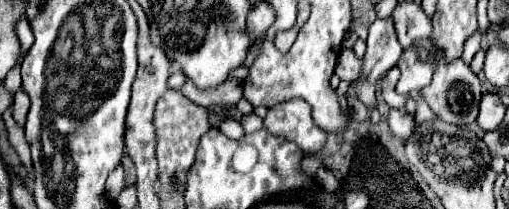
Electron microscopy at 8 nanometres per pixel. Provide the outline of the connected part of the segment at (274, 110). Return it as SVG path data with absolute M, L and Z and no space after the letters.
M303 99L273 105L263 121L273 135L285 135L287 141L297 143L307 155L319 153L325 147L325 131L313 123L311 107Z

